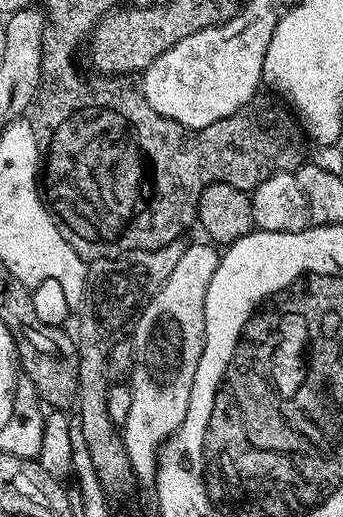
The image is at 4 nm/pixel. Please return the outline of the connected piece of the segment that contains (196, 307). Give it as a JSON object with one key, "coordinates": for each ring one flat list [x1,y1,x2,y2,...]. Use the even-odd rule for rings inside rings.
{"coordinates":[[189,244,185,248,182,259,170,271,170,279,148,301,130,334,136,365,126,382,130,411,122,426,122,436,130,467,141,486,155,482,160,450,178,431,190,407,190,391,204,350,206,291,210,291,210,279,214,279,222,256,215,244,203,244]]}

